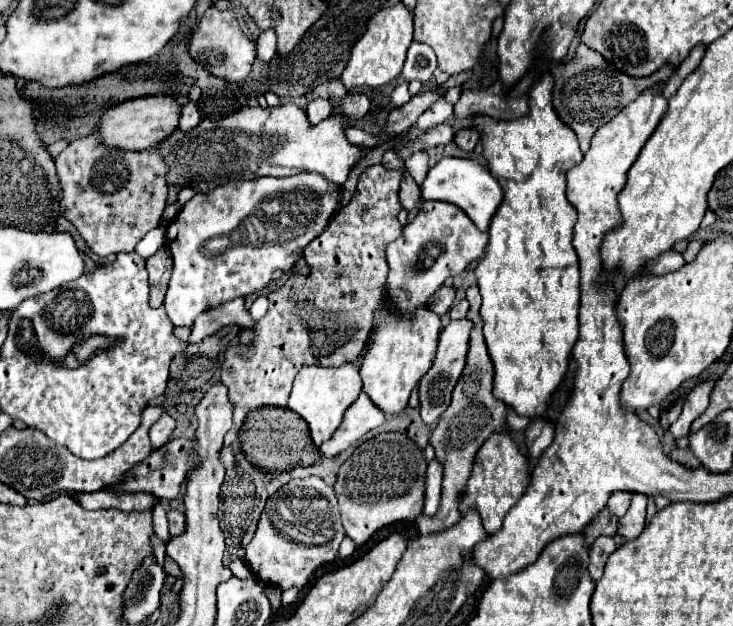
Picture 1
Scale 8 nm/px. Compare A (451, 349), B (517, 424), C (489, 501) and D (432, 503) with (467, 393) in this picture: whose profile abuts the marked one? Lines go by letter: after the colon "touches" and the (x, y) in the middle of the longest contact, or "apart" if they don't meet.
A: touches (461, 370)
B: touches (505, 420)
C: touches (472, 465)
D: touches (441, 490)

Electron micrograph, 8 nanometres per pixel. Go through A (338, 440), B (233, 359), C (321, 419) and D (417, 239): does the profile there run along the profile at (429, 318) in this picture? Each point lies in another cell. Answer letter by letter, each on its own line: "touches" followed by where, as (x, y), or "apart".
A: touches (373, 403)
B: touches (371, 330)
C: touches (360, 377)
D: touches (396, 311)

